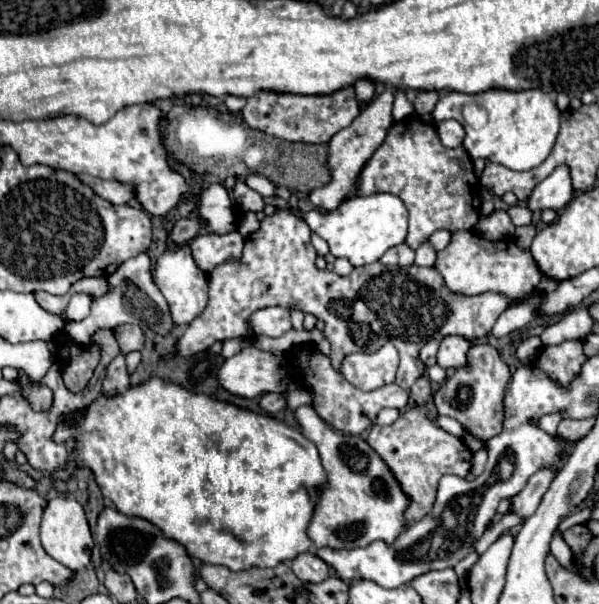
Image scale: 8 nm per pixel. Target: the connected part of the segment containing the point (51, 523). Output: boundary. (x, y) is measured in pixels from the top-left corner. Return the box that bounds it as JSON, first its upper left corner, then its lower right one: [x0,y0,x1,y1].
[40,497,94,571]

